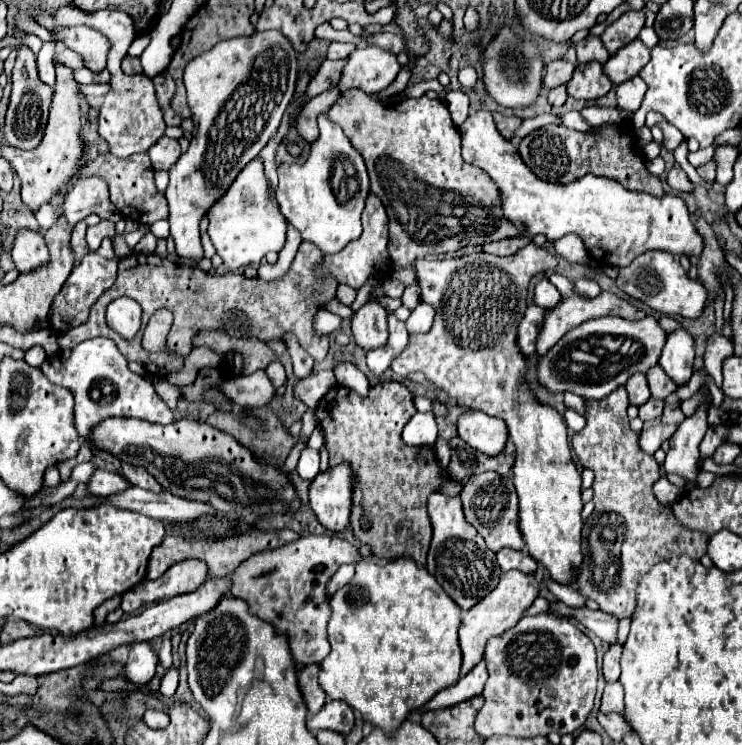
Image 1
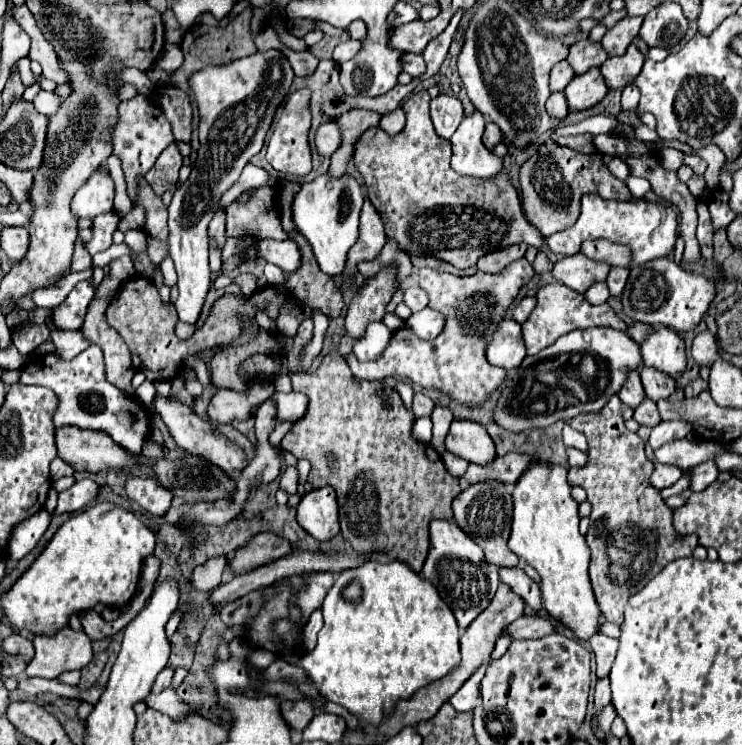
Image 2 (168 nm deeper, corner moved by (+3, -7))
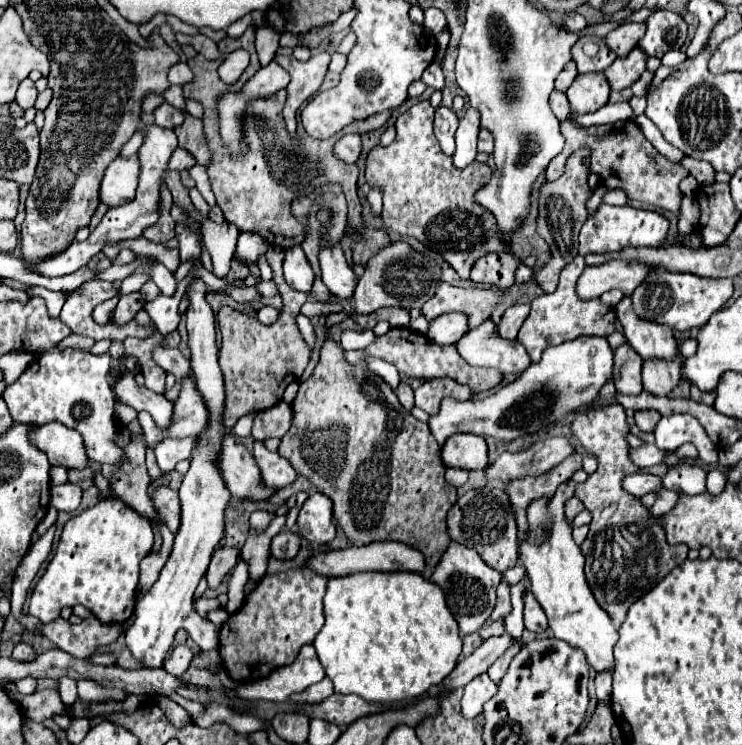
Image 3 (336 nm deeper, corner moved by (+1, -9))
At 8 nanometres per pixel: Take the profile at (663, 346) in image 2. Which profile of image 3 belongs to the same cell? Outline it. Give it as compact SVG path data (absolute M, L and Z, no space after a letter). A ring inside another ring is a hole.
M622 297L622 301L616 305L614 311L624 327L628 343L642 359L672 361L678 355L678 343L674 339L672 329L644 321L638 315L634 315L630 297Z

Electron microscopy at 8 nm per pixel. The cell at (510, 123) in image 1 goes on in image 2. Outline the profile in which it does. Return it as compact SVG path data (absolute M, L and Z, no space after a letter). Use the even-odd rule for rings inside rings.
M486 123L486 131L484 131L484 137L482 137L482 143L492 149L494 145L498 145L502 141L502 133L498 129L496 123Z

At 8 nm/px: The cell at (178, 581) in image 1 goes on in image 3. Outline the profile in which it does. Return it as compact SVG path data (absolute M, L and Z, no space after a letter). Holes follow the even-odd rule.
M218 547L214 551L210 567L206 571L208 589L218 589L218 585L224 581L224 577L234 569L238 555L240 555L240 551L238 549L230 549L230 547Z

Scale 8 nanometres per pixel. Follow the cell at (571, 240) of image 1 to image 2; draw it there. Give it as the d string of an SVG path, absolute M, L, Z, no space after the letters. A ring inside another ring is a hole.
M428 91L414 93L404 103L406 127L398 135L390 137L380 127L374 127L368 129L368 133L364 133L362 139L356 143L356 151L354 151L356 169L364 177L364 185L368 187L368 199L380 213L388 237L398 241L406 253L430 255L454 265L456 269L474 267L484 253L492 253L496 249L516 243L526 243L540 249L544 237L524 217L522 205L518 201L518 193L508 173L500 171L496 179L476 179L476 177L458 175L450 167L450 141L440 139L436 135L434 125L430 121L428 105L430 105Z

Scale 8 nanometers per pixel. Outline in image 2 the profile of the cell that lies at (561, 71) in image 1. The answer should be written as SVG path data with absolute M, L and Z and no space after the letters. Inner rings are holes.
M560 61L558 65L554 65L552 73L550 73L550 89L552 91L564 91L566 85L572 81L574 77L574 69L570 67L568 61Z

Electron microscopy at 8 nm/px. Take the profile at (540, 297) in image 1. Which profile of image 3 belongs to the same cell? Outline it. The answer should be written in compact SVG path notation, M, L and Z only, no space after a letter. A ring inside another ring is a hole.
M514 305L506 309L506 313L502 315L502 321L498 323L498 333L506 339L516 339L528 313L530 313L530 305Z

